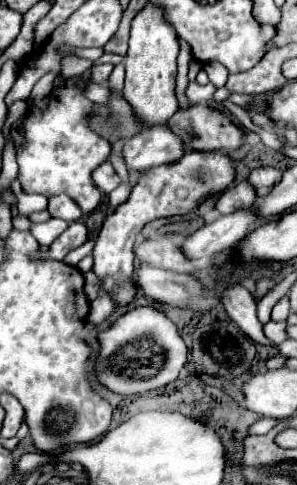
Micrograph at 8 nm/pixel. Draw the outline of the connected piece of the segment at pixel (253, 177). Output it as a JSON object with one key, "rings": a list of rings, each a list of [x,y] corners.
{"rings":[[[259,167],[259,169],[253,169],[251,175],[249,175],[249,183],[255,187],[257,195],[263,195],[267,193],[275,183],[281,181],[281,171],[275,169],[275,167]]]}

